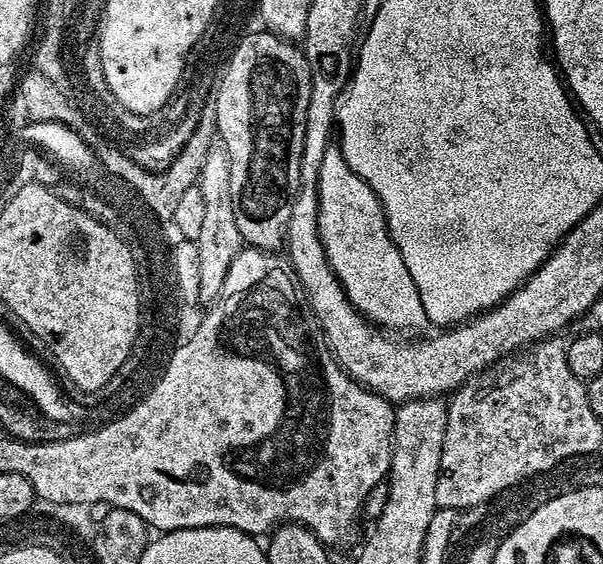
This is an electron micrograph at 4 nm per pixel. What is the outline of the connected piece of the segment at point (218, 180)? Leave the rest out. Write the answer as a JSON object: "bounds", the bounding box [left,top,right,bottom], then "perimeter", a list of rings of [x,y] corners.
{"bounds":[197,145,245,301],"perimeter":[[[215,145],[212,147],[208,156],[201,165],[197,185],[201,189],[201,197],[205,197],[205,218],[201,224],[201,233],[197,240],[198,256],[201,259],[201,289],[199,290],[200,300],[214,301],[218,299],[221,289],[225,285],[225,273],[229,273],[229,265],[237,257],[237,253],[242,251],[245,244],[241,233],[237,229],[237,217],[233,213],[233,197],[229,193],[229,157],[222,146]]]}

